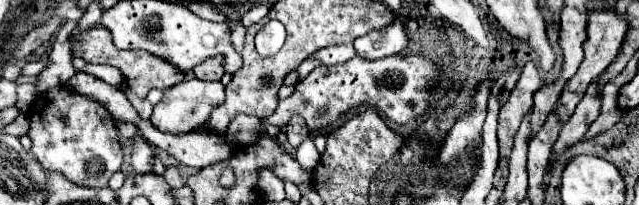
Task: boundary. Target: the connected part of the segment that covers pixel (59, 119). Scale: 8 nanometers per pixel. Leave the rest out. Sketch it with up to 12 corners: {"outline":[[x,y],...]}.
{"outline":[[70,86],[40,94],[32,154],[76,186],[104,188],[122,164],[102,104]]}

